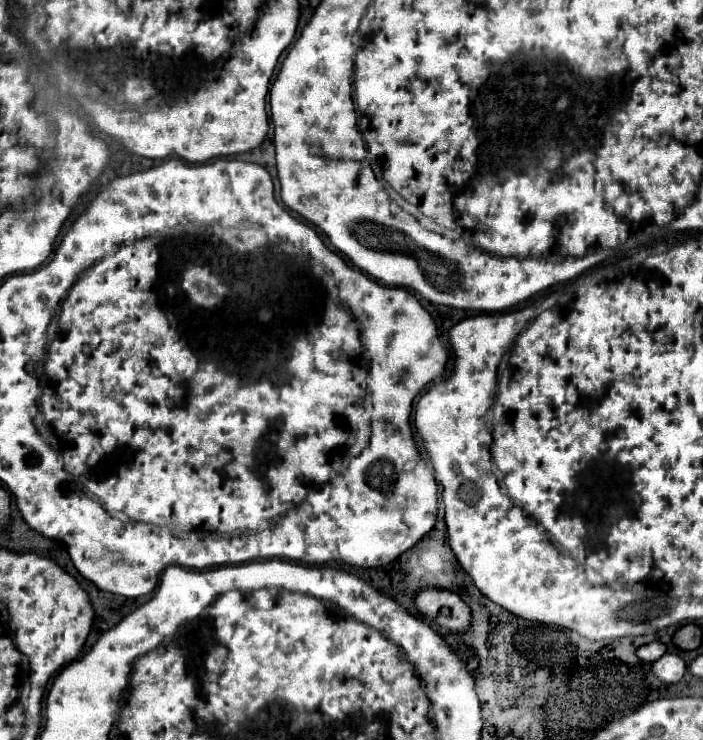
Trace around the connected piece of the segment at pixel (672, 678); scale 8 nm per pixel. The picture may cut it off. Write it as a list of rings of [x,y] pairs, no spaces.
[[[664,653],[658,661],[654,661],[652,671],[664,683],[678,683],[686,671],[686,663],[676,653]]]

